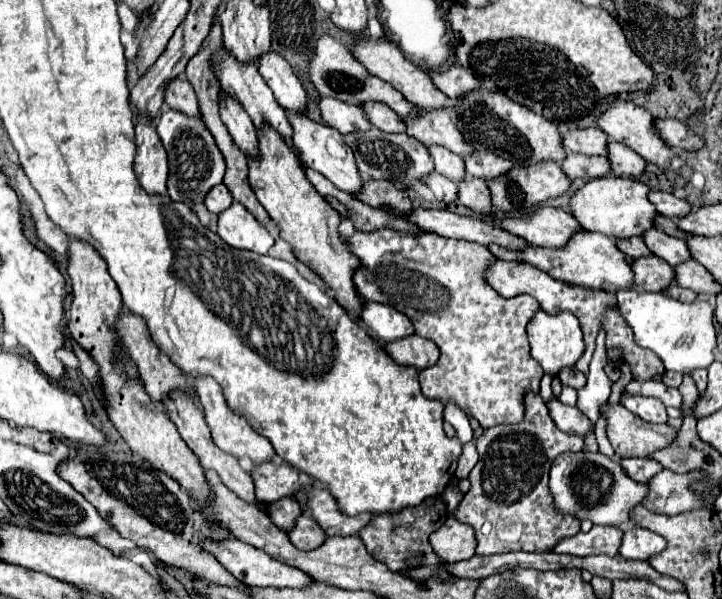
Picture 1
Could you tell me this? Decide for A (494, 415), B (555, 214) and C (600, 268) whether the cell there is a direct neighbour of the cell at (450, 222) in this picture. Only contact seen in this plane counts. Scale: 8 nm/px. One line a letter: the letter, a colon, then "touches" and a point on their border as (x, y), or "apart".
A: touches (457, 239)
B: touches (510, 232)
C: touches (509, 249)

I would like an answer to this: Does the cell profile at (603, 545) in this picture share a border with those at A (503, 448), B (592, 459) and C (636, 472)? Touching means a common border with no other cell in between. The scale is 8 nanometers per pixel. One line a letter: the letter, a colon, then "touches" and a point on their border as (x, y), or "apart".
A: touches (565, 538)
B: touches (605, 526)
C: apart

